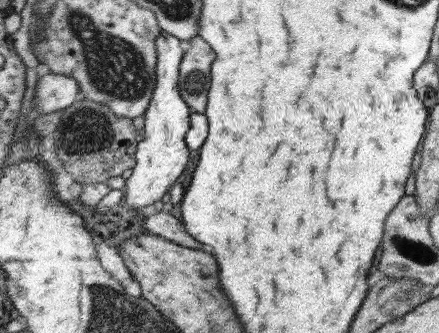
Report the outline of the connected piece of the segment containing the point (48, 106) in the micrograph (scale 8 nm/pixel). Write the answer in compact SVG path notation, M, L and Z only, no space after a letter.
M45 72L37 83L33 101L42 115L68 109L82 99L79 82L71 76Z

